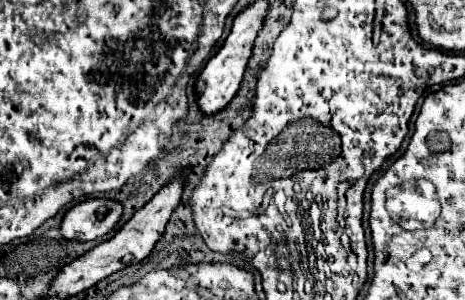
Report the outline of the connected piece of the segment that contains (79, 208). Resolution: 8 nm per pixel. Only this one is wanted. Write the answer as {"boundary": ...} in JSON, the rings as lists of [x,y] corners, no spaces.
{"boundary":[[[87,199],[73,205],[61,219],[61,235],[69,241],[93,241],[107,235],[121,217],[121,203]]]}

